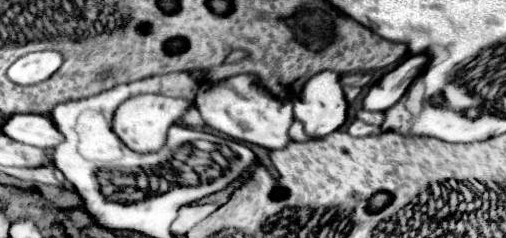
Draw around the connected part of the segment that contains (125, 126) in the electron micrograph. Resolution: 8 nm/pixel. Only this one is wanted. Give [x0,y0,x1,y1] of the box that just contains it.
[113,94,195,154]

